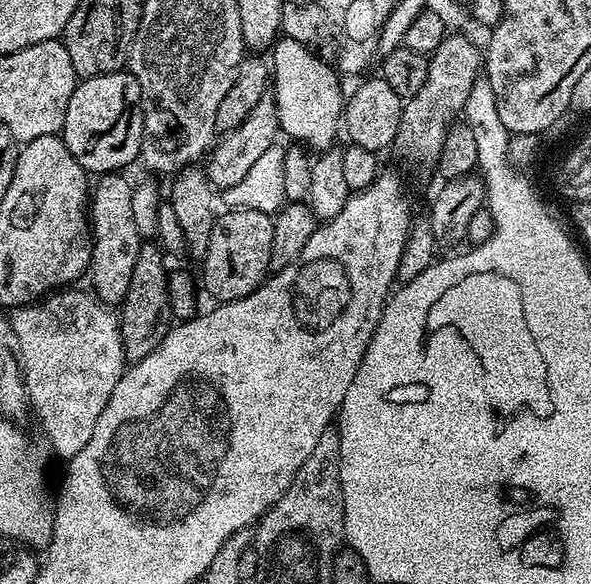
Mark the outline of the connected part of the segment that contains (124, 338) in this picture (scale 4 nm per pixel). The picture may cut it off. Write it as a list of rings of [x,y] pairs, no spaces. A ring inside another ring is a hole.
[[[140,244],[137,263],[133,263],[129,287],[117,309],[123,356],[131,363],[145,359],[149,351],[156,349],[173,324],[168,293],[169,269],[163,266],[163,257],[165,258],[164,250],[158,244]]]

